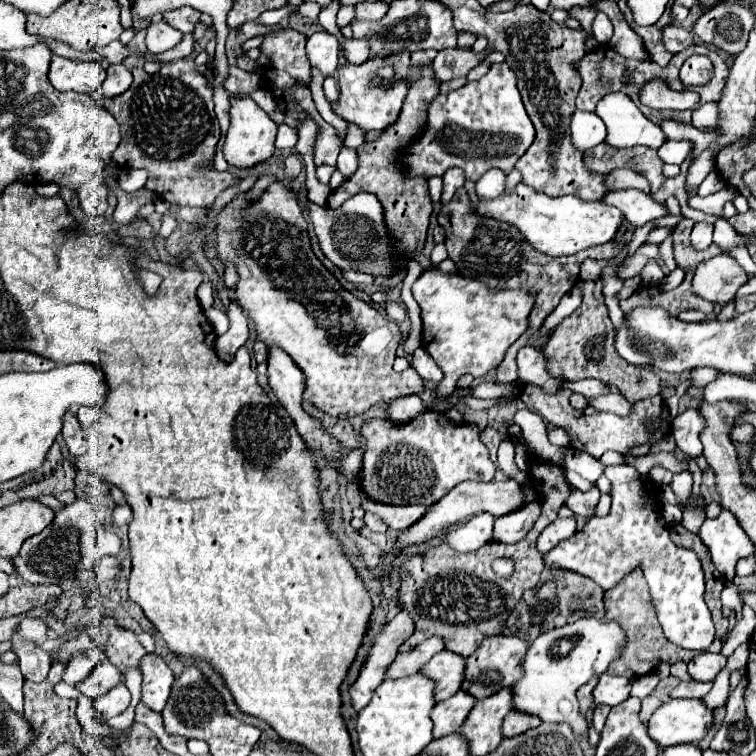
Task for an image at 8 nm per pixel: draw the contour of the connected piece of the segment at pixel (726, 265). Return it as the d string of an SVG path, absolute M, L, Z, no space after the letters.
M722 253L698 265L692 280L692 289L703 299L724 306L735 299L736 289L746 281L748 281L746 271L734 261L734 257Z

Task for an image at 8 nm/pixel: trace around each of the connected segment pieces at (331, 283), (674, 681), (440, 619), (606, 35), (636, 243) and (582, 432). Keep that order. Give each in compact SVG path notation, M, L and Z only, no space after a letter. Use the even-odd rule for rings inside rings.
M284 181L272 183L254 201L248 199L248 191L238 193L218 213L214 209L206 209L202 219L194 225L192 237L202 237L202 243L208 243L210 235L214 235L218 251L216 259L224 267L228 263L234 263L238 273L238 283L234 289L236 303L254 321L258 335L256 339L264 341L268 347L280 347L304 371L304 401L334 417L358 417L366 413L372 405L378 405L382 401L392 401L400 395L420 393L420 389L424 389L424 379L414 369L406 369L402 373L396 373L392 369L396 349L402 345L404 339L400 325L388 315L380 313L376 307L346 291L314 255L302 201L298 197L300 193Z
M668 675L666 679L662 679L662 681L658 683L658 687L656 687L646 699L642 699L640 721L642 721L644 725L648 725L648 717L652 717L652 713L654 713L660 705L664 705L664 703L670 701L670 689L674 689L678 683L680 683L678 677Z
M530 457L530 471L534 489L540 497L540 507L542 513L530 533L514 543L514 545L504 545L498 541L492 541L484 547L480 547L474 553L456 553L450 545L442 543L438 547L428 549L422 555L410 557L400 573L402 573L402 587L398 591L400 603L404 605L406 611L416 621L416 631L414 635L424 641L432 635L438 635L446 641L446 649L460 653L464 657L470 657L482 639L490 635L500 635L504 631L504 621L508 619L508 613L512 613L516 601L520 601L522 593L526 589L532 589L538 579L544 565L544 555L536 549L536 539L538 533L550 525L558 517L558 509L564 505L570 493L576 491L564 475L564 469L556 463L540 461L540 457ZM538 471L544 471L546 475L538 475ZM496 557L512 557L516 563L514 575L510 579L502 579L496 573L492 573L490 565Z
M598 13L596 19L594 19L594 25L592 25L592 31L594 31L594 39L596 39L598 43L608 43L610 37L612 37L614 25L612 25L612 21L608 19L608 15Z
M646 223L644 227L638 227L638 229L636 229L634 239L632 239L632 243L630 243L630 251L628 251L628 255L632 255L632 253L646 241L646 235L648 235L648 231L650 231L652 227L654 227L652 223Z
M524 385L520 391L520 399L524 401L524 405L528 409L540 413L548 423L566 429L572 437L572 447L578 451L586 451L586 453L594 455L596 459L600 459L602 453L608 449L618 451L618 453L626 453L626 449L632 445L642 445L642 443L658 445L662 439L666 439L666 435L670 431L670 425L666 425L666 423L662 423L662 427L656 431L648 431L648 427L646 427L646 421L658 419L662 415L662 401L664 399L660 395L654 395L650 399L636 403L634 413L630 417L618 417L614 413L596 411L594 407L588 407L584 411L576 411L570 405L570 395L572 395L572 391L568 391L568 389L562 389L556 395L548 395L540 387L534 387L534 385Z

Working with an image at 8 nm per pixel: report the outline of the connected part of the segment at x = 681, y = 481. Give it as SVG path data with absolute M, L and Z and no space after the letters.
M684 469L684 473L676 473L676 475L672 477L670 487L672 487L672 491L676 493L678 501L684 501L686 497L690 497L690 493L692 493L692 483L694 483L694 479L692 479L692 471L690 471L690 469Z

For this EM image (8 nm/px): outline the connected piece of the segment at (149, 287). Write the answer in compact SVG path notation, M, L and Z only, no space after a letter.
M138 271L138 281L142 283L142 287L148 295L156 295L162 279L156 273L150 273L150 271Z

